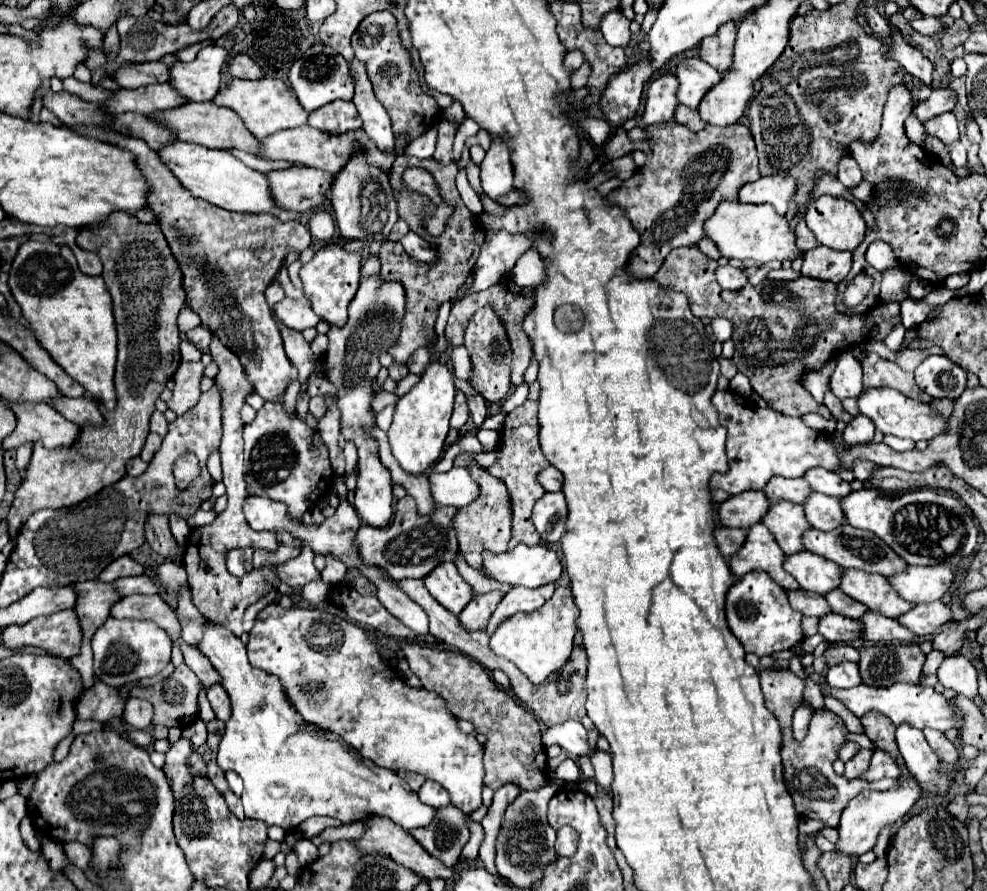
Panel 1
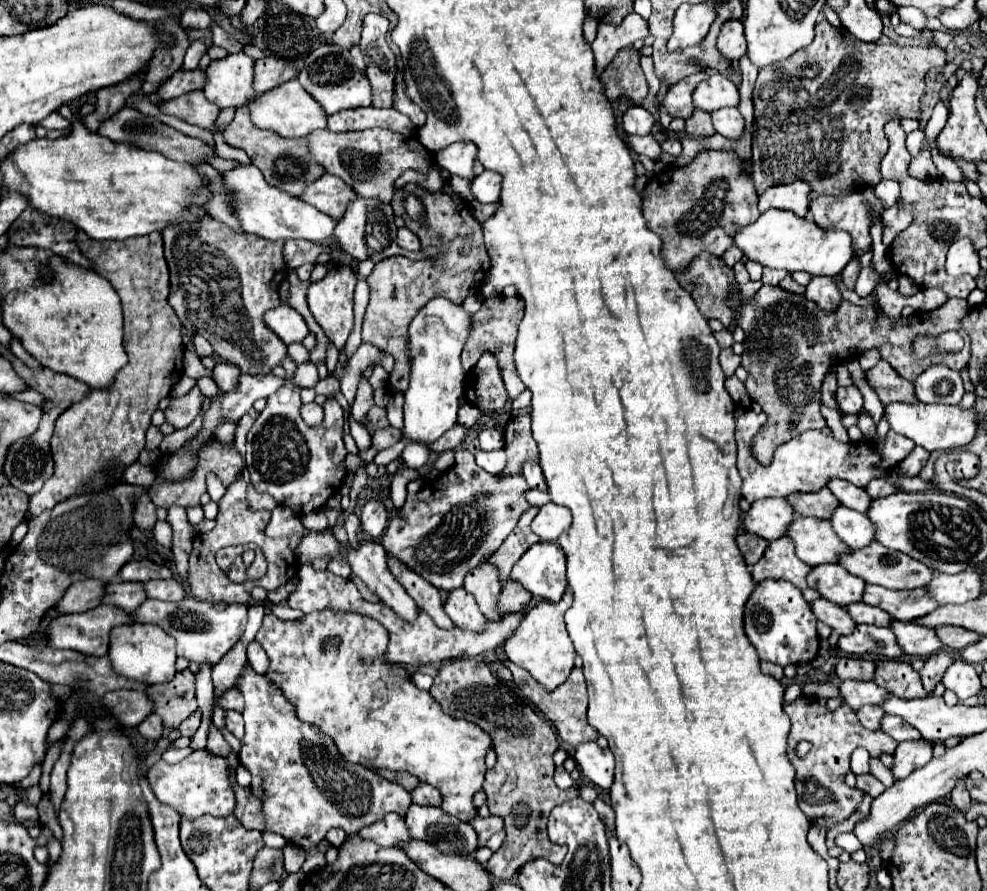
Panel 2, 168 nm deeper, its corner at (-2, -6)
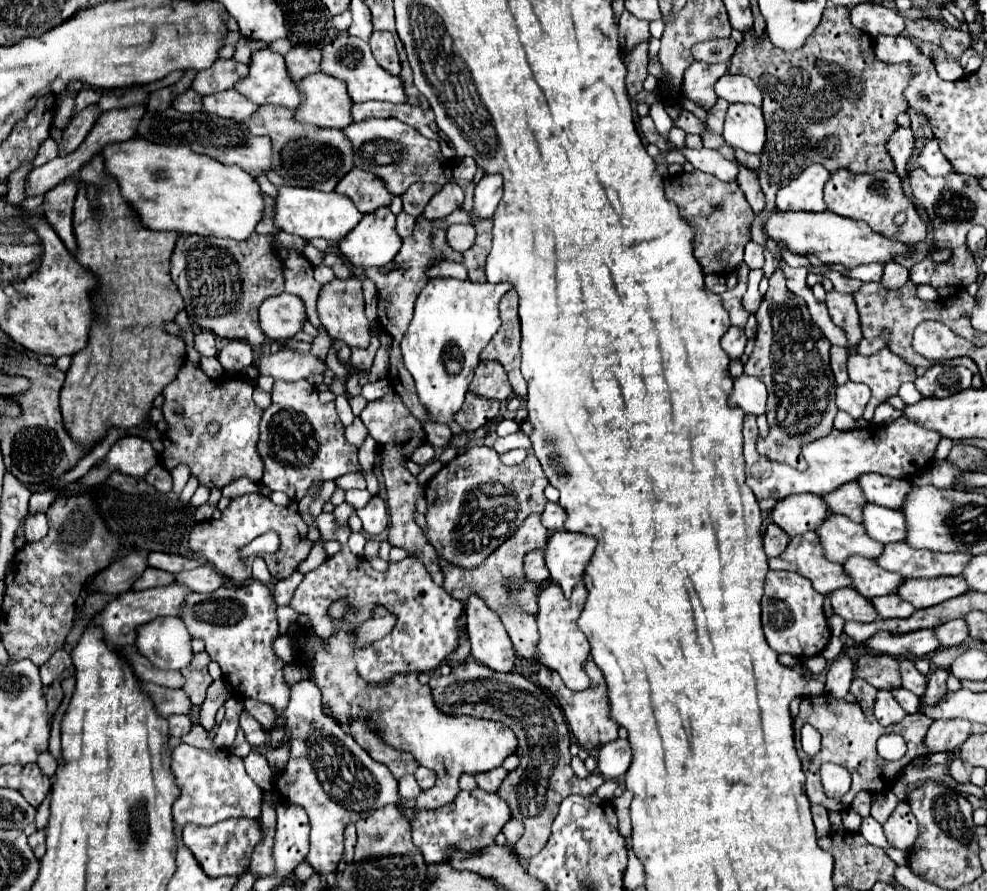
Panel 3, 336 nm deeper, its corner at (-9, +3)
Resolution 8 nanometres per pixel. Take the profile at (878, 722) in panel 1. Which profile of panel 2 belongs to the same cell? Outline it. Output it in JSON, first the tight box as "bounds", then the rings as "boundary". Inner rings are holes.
{"bounds":[858,706,884,730],"boundary":[[[862,706],[862,710],[858,710],[858,720],[864,728],[872,728],[878,730],[882,726],[882,716],[884,712],[878,710],[878,706]]]}

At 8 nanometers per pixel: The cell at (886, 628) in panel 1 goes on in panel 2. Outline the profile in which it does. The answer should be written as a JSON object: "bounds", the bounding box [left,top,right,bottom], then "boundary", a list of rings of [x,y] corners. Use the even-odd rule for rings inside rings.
{"bounds":[890,620,942,658],"boundary":[[[892,620],[890,630],[894,632],[896,642],[898,642],[898,646],[902,648],[904,654],[928,658],[942,648],[942,642],[938,642],[934,630],[930,630],[926,626],[920,626],[916,622]]]}

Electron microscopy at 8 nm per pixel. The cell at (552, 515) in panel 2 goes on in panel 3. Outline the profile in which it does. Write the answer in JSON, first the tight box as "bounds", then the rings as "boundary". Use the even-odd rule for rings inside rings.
{"bounds":[541,503,565,531],"boundary":[[[547,503],[545,511],[541,513],[541,521],[549,531],[563,531],[565,523],[565,511],[559,503]]]}

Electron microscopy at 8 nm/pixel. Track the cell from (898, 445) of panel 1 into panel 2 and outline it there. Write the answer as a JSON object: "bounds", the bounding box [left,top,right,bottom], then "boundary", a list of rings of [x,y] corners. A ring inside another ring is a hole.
{"bounds":[736,408,914,504],"boundary":[[[738,408],[736,414],[736,444],[738,444],[738,472],[742,476],[742,498],[750,504],[760,498],[770,496],[788,496],[792,492],[816,492],[826,486],[828,478],[842,478],[852,482],[858,488],[864,488],[872,478],[892,470],[898,466],[900,460],[908,456],[908,452],[914,448],[914,442],[900,434],[888,432],[884,450],[876,450],[872,442],[852,442],[852,444],[840,444],[832,438],[830,428],[820,430],[806,430],[792,440],[780,444],[774,450],[772,462],[768,466],[760,464],[752,452],[752,440],[766,424],[766,414],[756,414],[750,408]]]}

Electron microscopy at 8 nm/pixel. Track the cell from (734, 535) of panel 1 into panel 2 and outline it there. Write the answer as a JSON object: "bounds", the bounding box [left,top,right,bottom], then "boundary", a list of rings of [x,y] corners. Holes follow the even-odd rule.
{"bounds":[736,532,768,566],"boundary":[[[742,532],[738,538],[736,538],[736,544],[746,560],[748,566],[752,566],[754,562],[758,562],[768,546],[768,542],[764,538],[758,538],[756,534],[748,534],[748,532]]]}

